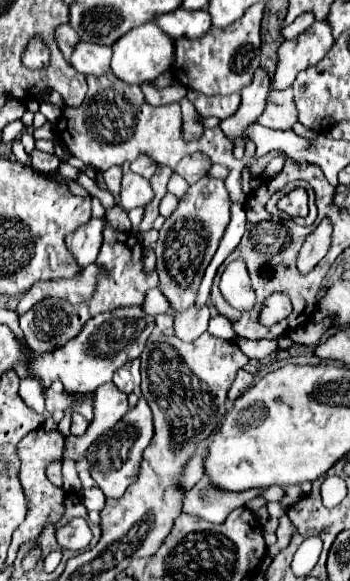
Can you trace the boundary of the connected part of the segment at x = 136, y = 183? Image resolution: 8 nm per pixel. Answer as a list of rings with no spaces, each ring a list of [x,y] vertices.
[[[127,171],[121,181],[121,207],[125,211],[133,207],[145,207],[151,199],[153,199],[151,183],[141,175]]]

